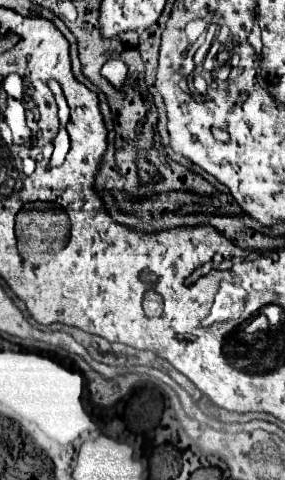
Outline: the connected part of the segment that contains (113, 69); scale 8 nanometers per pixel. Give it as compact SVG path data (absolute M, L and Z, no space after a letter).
M107 61L101 69L101 75L109 79L115 87L121 87L121 83L127 77L127 65L123 61Z

